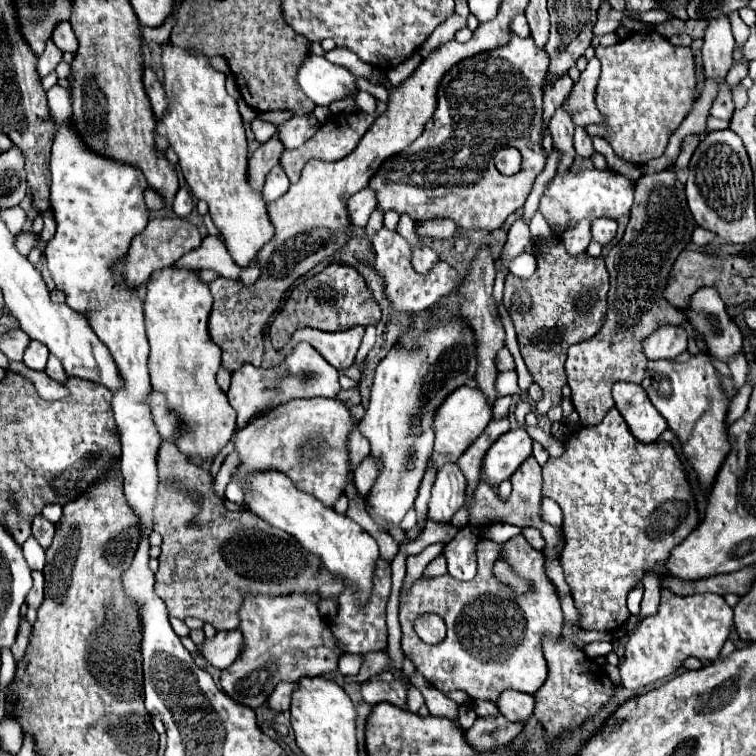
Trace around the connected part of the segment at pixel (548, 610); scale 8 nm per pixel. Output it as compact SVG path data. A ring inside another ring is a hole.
M511 537L505 543L495 543L491 539L479 539L477 543L477 575L471 581L459 581L449 573L429 579L429 581L415 581L409 593L399 603L399 621L403 629L403 655L413 661L417 671L439 691L449 693L453 689L463 689L469 693L473 701L489 699L497 701L497 695L503 689L515 689L521 693L533 695L543 681L547 679L547 663L543 657L543 639L559 639L563 627L563 611L557 597L555 585L549 581L545 573L545 557L541 551L529 547L525 537ZM497 561L505 561L513 567L513 573L519 575L529 583L529 591L517 595L513 587L501 583L493 567ZM421 613L437 613L447 625L447 637L439 645L423 643L417 633L413 631L413 621Z

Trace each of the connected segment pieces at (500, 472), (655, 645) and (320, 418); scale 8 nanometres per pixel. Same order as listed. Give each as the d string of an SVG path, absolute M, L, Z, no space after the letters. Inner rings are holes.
M511 429L505 435L501 435L485 453L485 459L481 465L481 483L489 483L491 487L495 487L505 479L509 479L515 473L515 469L531 455L531 443L533 441L525 429Z
M663 591L657 615L643 619L627 641L625 659L619 665L623 687L639 691L657 679L669 677L681 667L685 657L697 657L703 663L715 661L731 633L731 627L733 609L721 595L703 593L681 597Z
M293 399L261 419L251 421L245 429L235 433L235 451L239 455L239 475L231 479L225 497L237 505L247 507L249 473L281 471L305 491L319 499L325 507L335 507L345 493L353 471L370 453L370 444L353 421L345 401L333 399Z

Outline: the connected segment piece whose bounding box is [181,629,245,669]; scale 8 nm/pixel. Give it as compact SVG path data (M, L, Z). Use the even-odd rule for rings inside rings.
M239 629L219 631L215 639L205 639L205 645L201 649L197 649L189 637L181 637L181 643L187 647L189 653L203 655L211 665L219 669L229 667L245 649L245 639Z

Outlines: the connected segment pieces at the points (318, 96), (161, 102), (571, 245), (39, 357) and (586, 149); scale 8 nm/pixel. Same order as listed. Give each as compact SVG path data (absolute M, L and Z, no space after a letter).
M309 55L299 67L297 87L315 105L331 105L333 101L357 93L355 75L317 55Z
M145 69L143 71L143 87L145 87L145 93L149 97L153 115L157 119L161 119L161 115L165 111L165 95L163 95L163 87L161 87L159 79L155 77L155 73L151 69Z
M581 221L577 223L573 229L565 231L561 235L561 241L565 243L565 249L569 251L571 257L579 257L581 253L585 253L589 241L591 241L591 233L589 233L591 223L589 221Z
M31 341L29 347L25 349L25 365L29 369L35 369L35 371L45 371L45 363L47 363L47 355L49 355L49 349L39 343L39 341Z
M575 127L573 143L575 143L575 151L577 151L577 155L581 155L581 157L589 157L589 155L593 153L591 137L587 135L585 127Z

